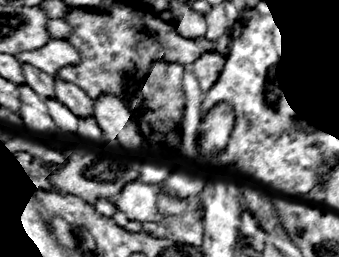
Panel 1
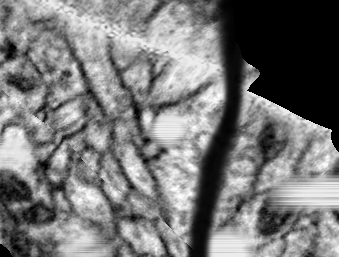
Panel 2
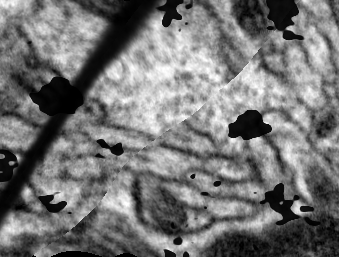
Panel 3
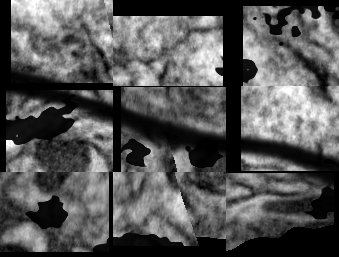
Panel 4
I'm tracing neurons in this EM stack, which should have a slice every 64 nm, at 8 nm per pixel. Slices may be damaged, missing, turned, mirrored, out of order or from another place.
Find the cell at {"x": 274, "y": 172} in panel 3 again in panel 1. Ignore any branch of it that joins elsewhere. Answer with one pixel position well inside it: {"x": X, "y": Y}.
{"x": 56, "y": 53}

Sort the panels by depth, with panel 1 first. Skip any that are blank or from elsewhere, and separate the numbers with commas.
1, 4, 3, 2

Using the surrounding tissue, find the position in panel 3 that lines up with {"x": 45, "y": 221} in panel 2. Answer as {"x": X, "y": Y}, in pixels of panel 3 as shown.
{"x": 92, "y": 220}

